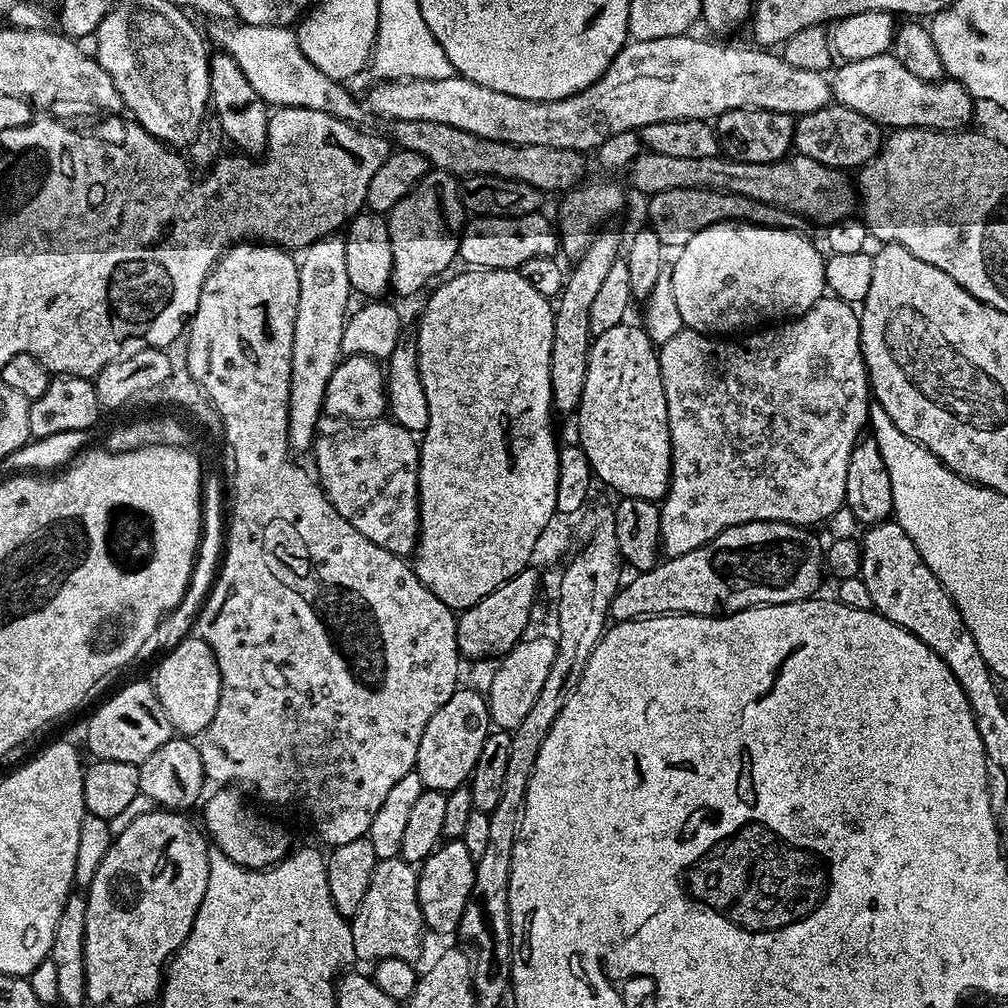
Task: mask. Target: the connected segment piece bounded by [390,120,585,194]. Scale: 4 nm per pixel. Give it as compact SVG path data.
M393 120L391 139L397 140L400 148L422 154L429 165L453 174L470 176L501 176L511 180L521 180L540 189L541 193L560 192L563 188L572 190L585 179L584 160L581 153L571 148L551 148L550 146L526 146L507 144L501 140L491 140L446 126L438 122L418 122L417 120Z

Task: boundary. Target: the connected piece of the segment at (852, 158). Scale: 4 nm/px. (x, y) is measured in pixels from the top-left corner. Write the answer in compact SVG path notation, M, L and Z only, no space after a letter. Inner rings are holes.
M829 103L817 112L808 112L795 121L794 148L797 153L808 156L828 169L859 170L872 163L882 151L886 139L881 125L870 118L850 110L844 104Z

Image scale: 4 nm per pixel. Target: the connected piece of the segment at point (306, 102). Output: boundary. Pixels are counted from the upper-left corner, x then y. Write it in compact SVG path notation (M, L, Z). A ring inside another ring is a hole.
M236 22L231 26L217 28L220 28L216 32L220 39L219 47L232 53L234 62L238 62L242 74L246 74L246 82L254 86L266 105L309 108L349 122L360 122L363 118L365 105L356 101L356 96L347 88L347 83L318 70L318 66L314 66L314 62L310 62L310 58L302 54L295 31L291 27Z

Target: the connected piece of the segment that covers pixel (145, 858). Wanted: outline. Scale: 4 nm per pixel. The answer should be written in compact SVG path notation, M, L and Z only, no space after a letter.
M152 810L156 812L144 812L141 816L136 816L120 833L115 833L114 839L109 843L106 854L96 871L94 889L100 895L100 900L104 903L104 912L89 910L86 914L86 926L84 927L84 969L88 979L87 999L96 1004L103 1000L108 1000L111 996L125 996L128 1000L149 1000L157 999L158 993L162 987L162 973L170 957L184 944L188 937L190 926L198 914L198 906L206 894L206 882L208 881L208 854L210 851L209 841L205 833L199 832L190 821L187 820L185 813L180 810Z

